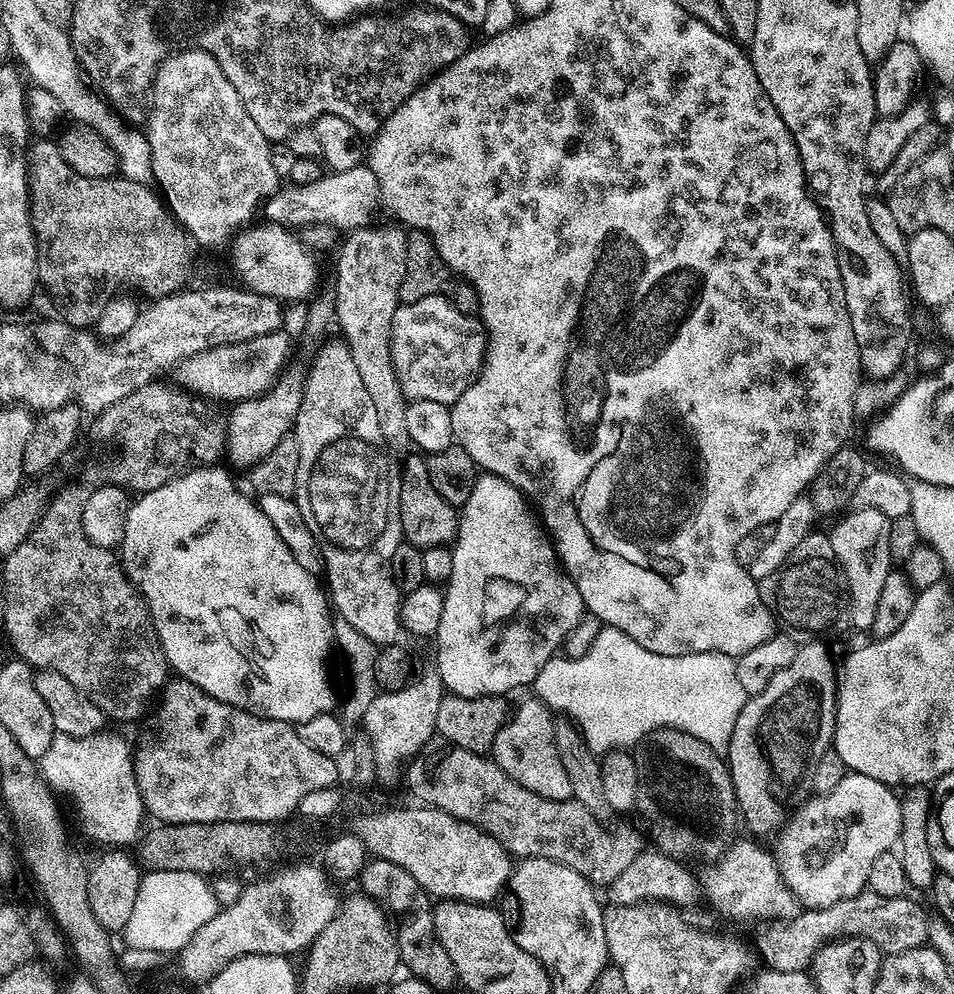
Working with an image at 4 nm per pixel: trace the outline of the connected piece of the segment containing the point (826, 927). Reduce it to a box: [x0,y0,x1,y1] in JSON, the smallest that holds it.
[763,890,932,972]

